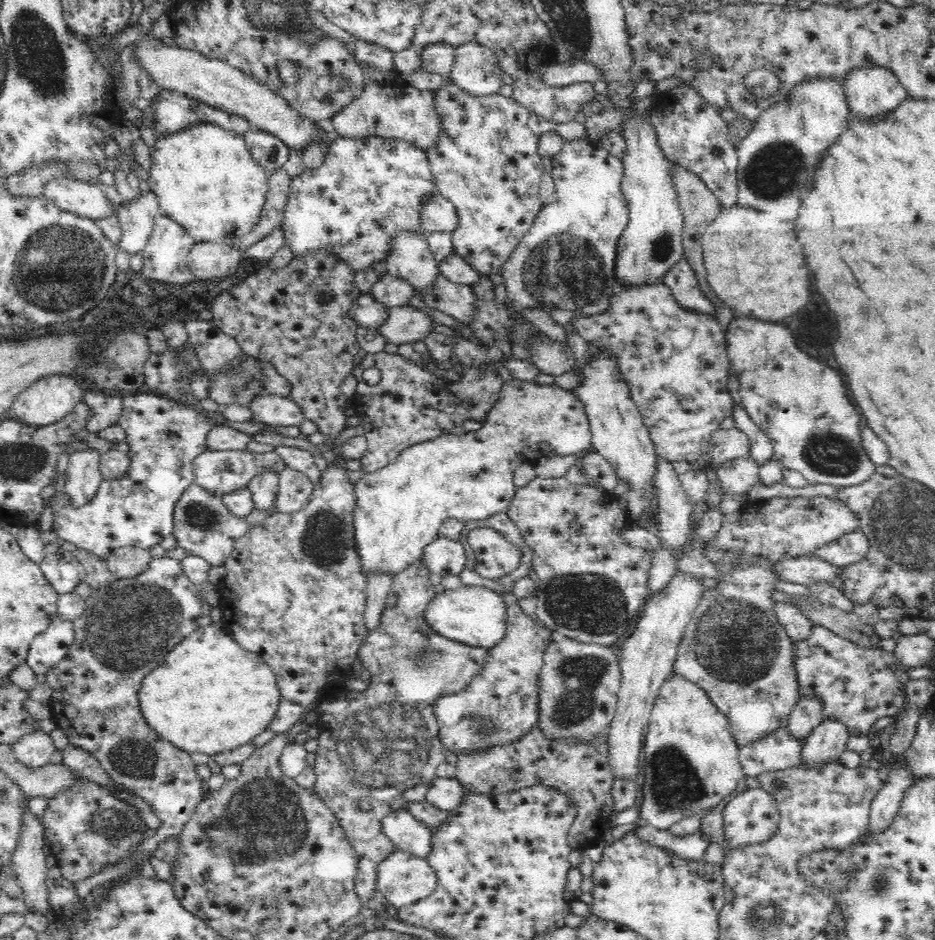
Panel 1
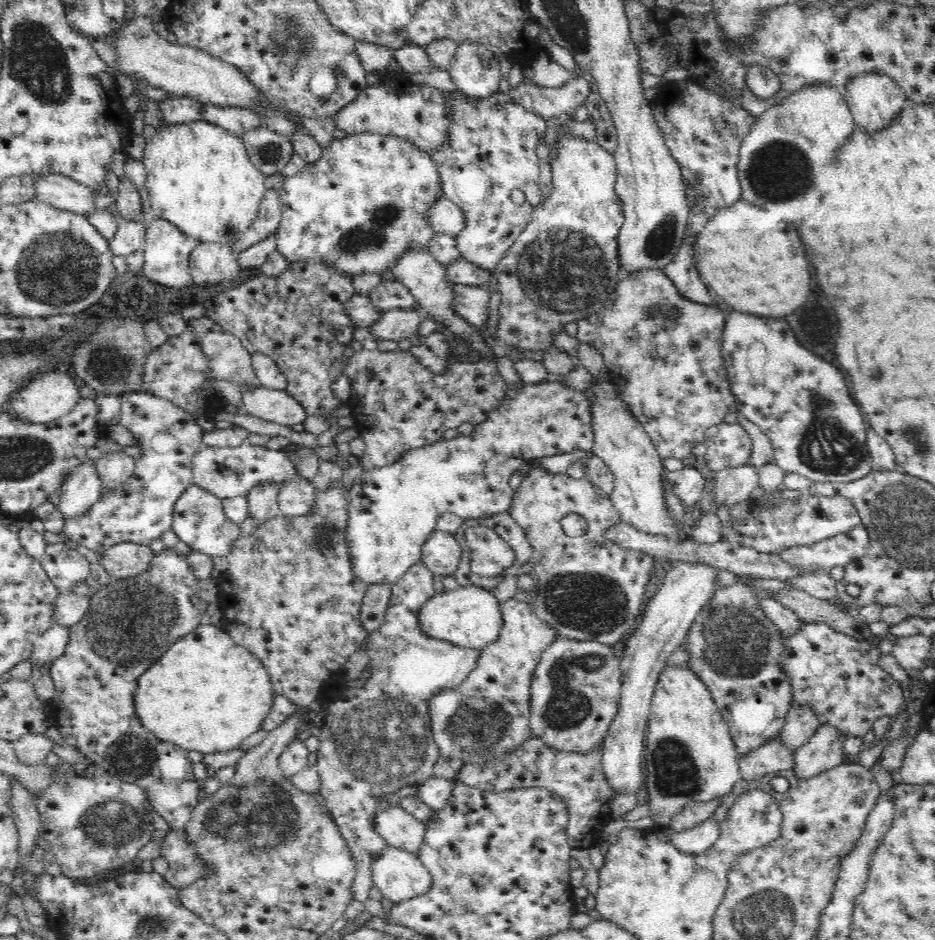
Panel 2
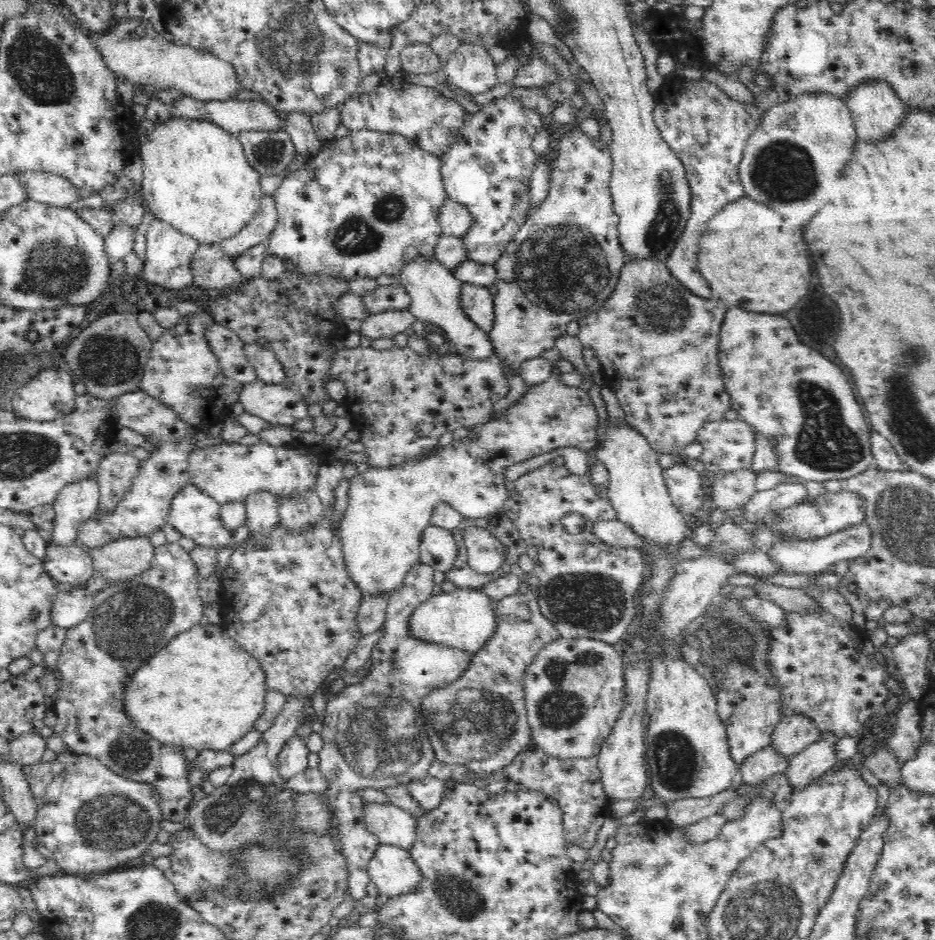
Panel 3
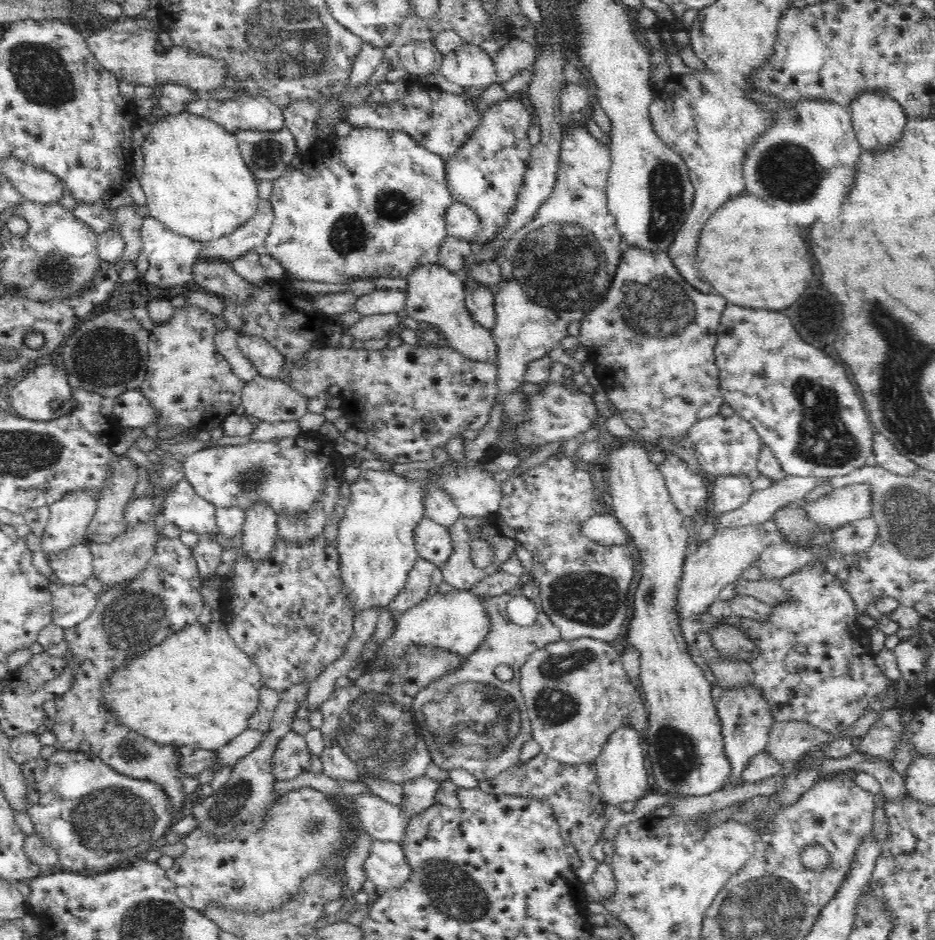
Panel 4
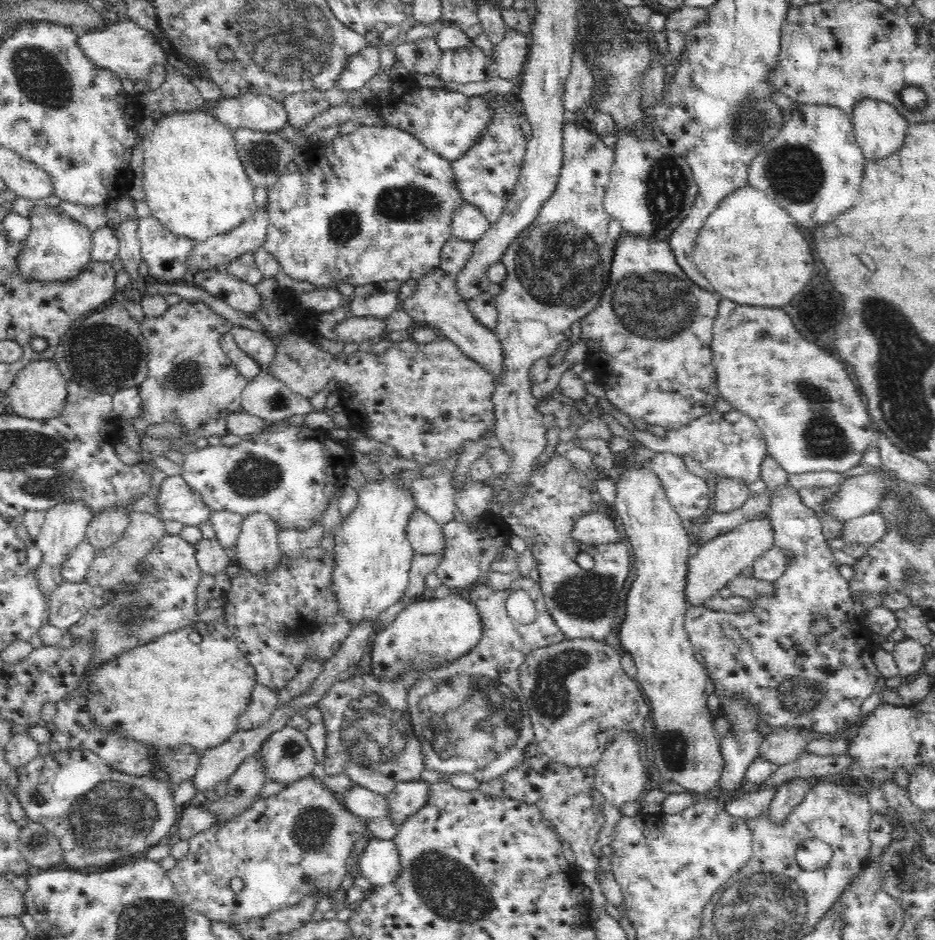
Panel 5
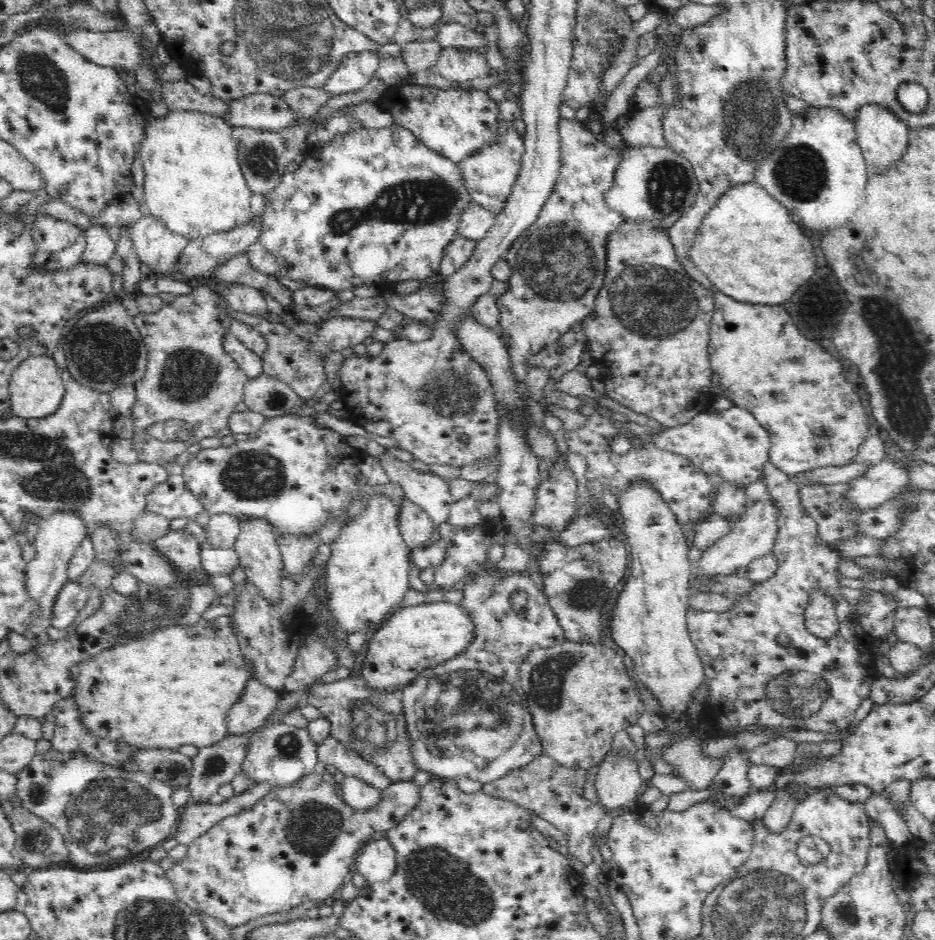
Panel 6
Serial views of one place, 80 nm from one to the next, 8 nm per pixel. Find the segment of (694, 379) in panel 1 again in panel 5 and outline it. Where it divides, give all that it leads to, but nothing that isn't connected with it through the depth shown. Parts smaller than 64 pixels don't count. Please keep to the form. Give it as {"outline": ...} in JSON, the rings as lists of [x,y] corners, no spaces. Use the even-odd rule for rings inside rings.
{"outline":[[[623,233],[618,238],[618,242],[614,244],[609,281],[603,290],[599,305],[580,321],[580,340],[587,345],[585,362],[596,373],[596,382],[603,386],[611,404],[624,412],[638,430],[648,430],[649,425],[659,425],[666,430],[677,429],[686,426],[691,420],[708,414],[714,409],[719,392],[717,389],[717,373],[714,369],[711,353],[711,342],[713,339],[713,322],[718,312],[720,298],[722,296],[718,292],[714,292],[712,289],[703,289],[688,277],[684,269],[678,264],[669,239],[653,239],[653,236]]]}

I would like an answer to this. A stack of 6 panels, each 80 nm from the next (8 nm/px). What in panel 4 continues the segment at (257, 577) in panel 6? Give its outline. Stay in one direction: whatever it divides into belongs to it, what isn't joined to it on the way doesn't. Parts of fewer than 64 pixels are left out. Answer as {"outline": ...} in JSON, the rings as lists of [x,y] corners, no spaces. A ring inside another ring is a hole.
{"outline":[[[254,504],[245,512],[241,553],[250,561],[264,562],[276,548],[277,514],[265,504]]]}

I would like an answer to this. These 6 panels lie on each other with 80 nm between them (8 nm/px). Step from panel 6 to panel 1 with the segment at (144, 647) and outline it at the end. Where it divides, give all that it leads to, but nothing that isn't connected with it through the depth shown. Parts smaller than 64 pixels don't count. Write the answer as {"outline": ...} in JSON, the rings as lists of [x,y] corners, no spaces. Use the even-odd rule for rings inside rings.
{"outline":[[[221,623],[193,630],[139,686],[139,710],[146,725],[179,749],[208,755],[232,750],[264,732],[280,699],[270,666],[243,650]]]}

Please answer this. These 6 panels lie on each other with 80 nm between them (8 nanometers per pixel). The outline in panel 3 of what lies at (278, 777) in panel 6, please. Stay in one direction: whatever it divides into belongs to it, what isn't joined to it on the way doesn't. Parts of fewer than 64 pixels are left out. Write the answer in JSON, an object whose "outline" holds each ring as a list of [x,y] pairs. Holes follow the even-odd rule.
{"outline":[[[294,734],[282,746],[278,753],[278,774],[287,781],[297,774],[304,772],[308,767],[310,750],[302,737]]]}

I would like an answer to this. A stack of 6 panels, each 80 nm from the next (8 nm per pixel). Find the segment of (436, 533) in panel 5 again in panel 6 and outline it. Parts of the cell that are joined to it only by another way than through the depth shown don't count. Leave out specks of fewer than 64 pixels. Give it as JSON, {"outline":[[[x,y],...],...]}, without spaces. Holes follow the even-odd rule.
{"outline":[[[404,497],[397,504],[397,525],[403,541],[410,548],[426,547],[436,537],[437,527],[426,511]]]}

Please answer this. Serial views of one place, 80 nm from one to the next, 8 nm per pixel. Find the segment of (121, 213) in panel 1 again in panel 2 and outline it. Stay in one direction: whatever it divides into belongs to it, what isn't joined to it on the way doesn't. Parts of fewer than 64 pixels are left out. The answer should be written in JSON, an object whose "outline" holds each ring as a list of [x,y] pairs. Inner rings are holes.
{"outline":[[[118,218],[117,225],[118,230],[116,230],[114,238],[109,241],[109,249],[114,257],[127,257],[129,254],[144,247],[146,236],[144,219],[124,220]]]}

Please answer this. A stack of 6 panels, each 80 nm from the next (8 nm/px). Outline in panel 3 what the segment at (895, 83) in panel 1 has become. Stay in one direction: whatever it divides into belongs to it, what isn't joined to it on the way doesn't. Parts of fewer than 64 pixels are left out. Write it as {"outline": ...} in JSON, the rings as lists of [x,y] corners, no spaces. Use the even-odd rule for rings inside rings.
{"outline":[[[862,82],[857,90],[849,95],[846,104],[860,141],[874,144],[890,137],[906,118],[907,107],[898,99],[894,89],[887,82]]]}

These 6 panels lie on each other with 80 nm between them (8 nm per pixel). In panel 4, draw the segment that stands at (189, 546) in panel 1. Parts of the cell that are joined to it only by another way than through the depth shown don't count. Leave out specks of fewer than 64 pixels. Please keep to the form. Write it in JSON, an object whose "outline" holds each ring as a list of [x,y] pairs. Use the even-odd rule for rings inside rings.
{"outline":[[[185,477],[170,482],[168,487],[161,504],[166,522],[176,524],[182,531],[196,532],[199,538],[218,534],[214,506],[198,496]]]}

